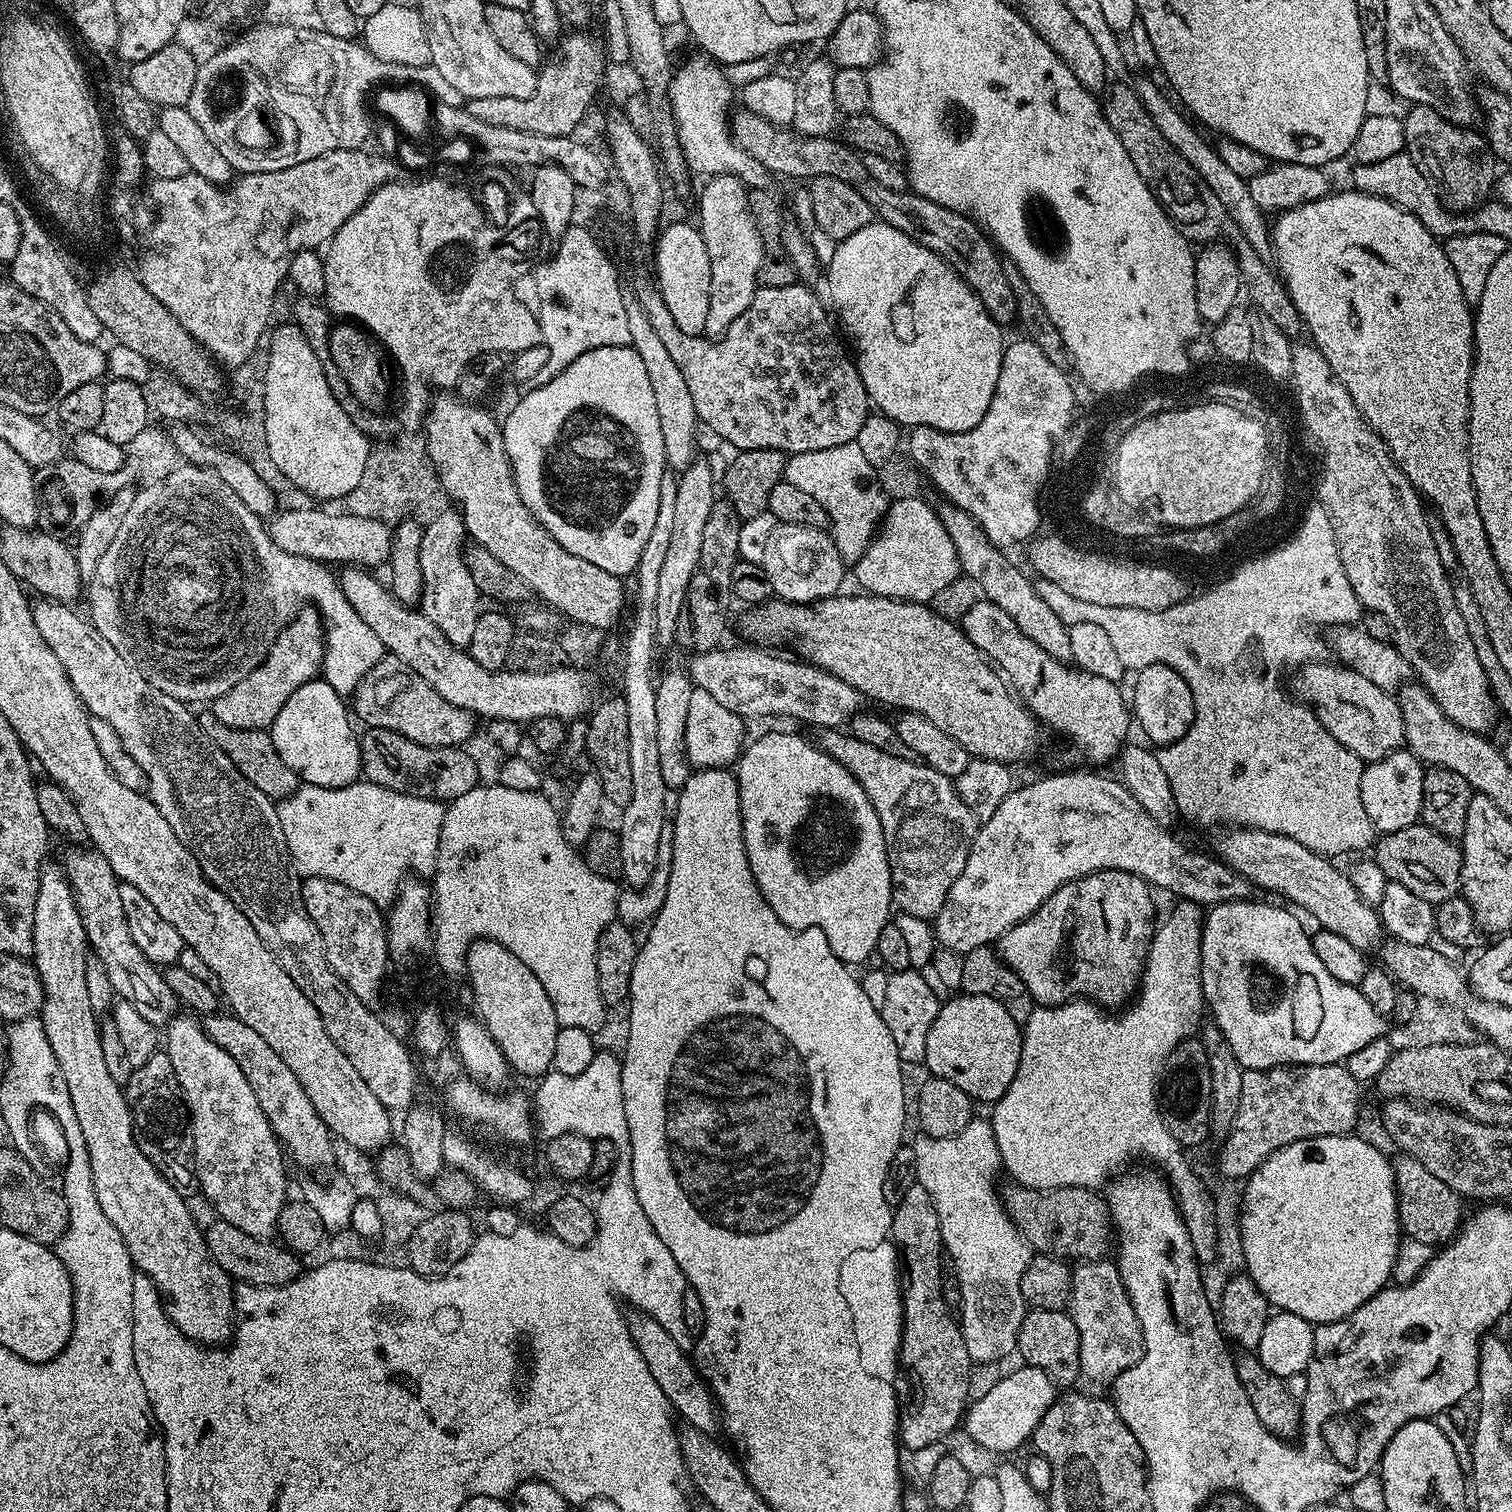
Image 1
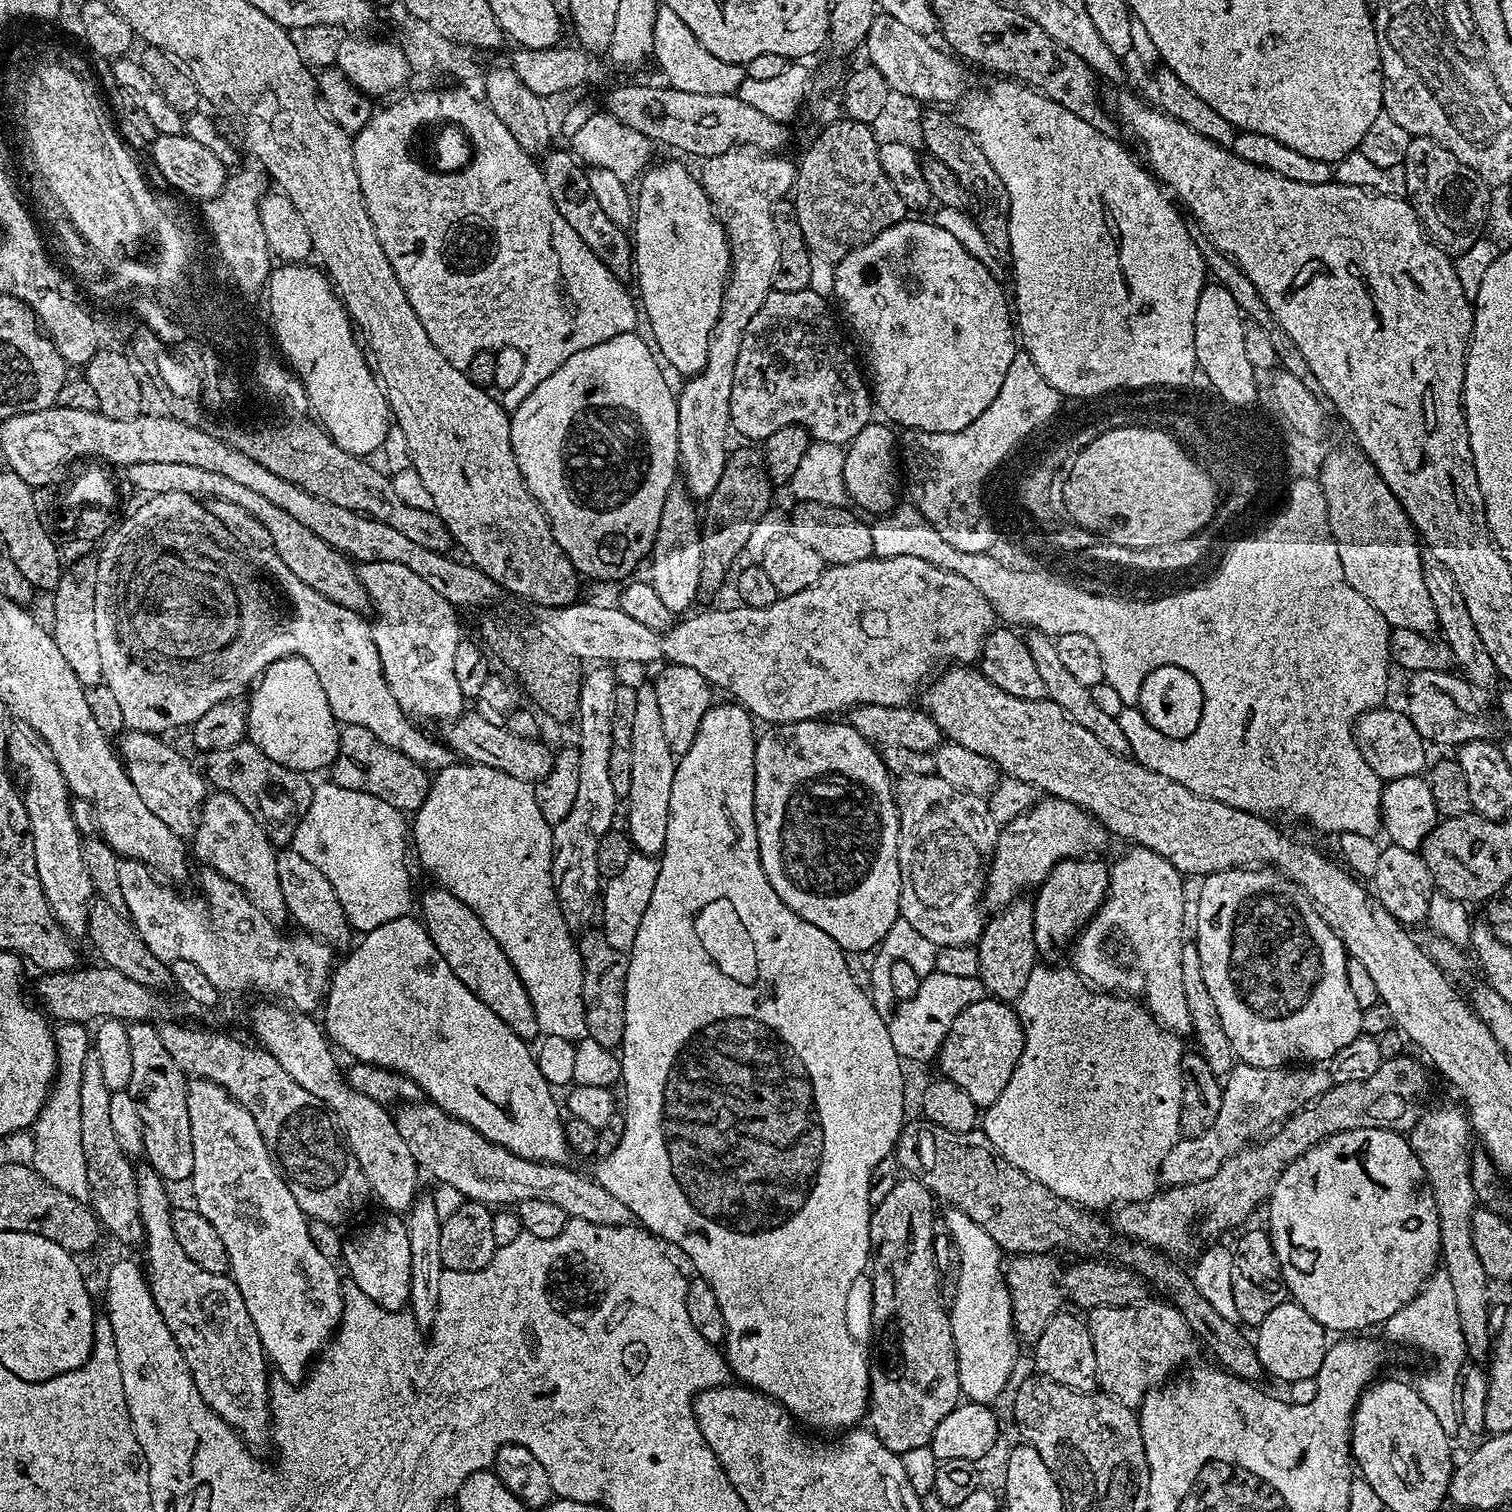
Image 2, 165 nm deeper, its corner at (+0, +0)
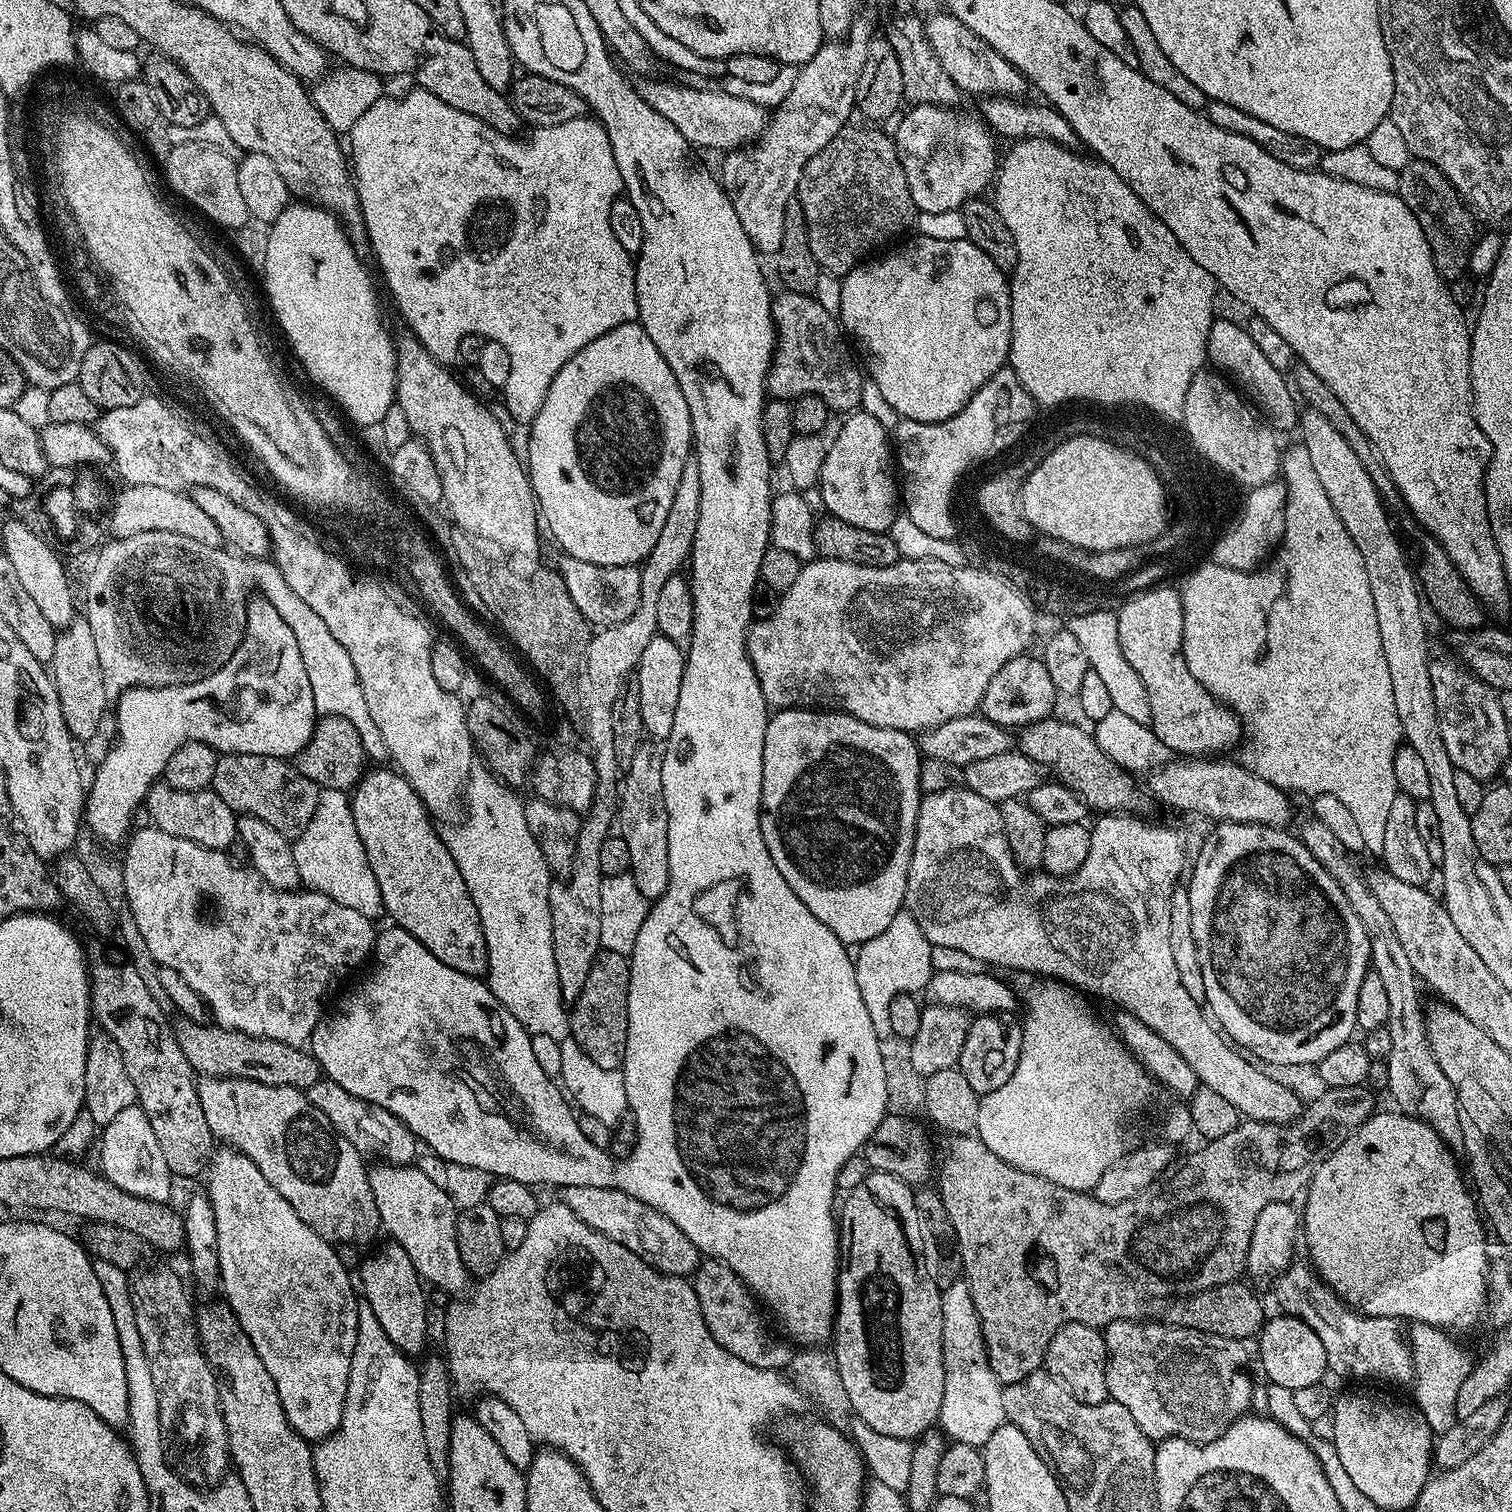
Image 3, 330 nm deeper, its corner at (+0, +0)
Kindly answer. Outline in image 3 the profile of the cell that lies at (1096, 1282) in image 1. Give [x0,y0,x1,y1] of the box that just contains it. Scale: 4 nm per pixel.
[1103,1320,1252,1444]

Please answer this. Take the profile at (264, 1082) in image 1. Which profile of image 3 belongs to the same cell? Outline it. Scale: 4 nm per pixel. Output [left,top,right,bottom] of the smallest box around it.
[196,1076,381,1246]

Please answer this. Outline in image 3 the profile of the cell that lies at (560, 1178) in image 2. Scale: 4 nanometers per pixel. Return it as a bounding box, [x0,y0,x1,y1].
[558,1186,702,1278]

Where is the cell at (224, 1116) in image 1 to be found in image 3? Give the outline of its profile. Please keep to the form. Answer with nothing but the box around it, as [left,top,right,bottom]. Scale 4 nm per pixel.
[206,1146,360,1442]

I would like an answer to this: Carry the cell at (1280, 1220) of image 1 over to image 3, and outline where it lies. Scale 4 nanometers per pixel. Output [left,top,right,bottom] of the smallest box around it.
[1302,1110,1490,1334]

